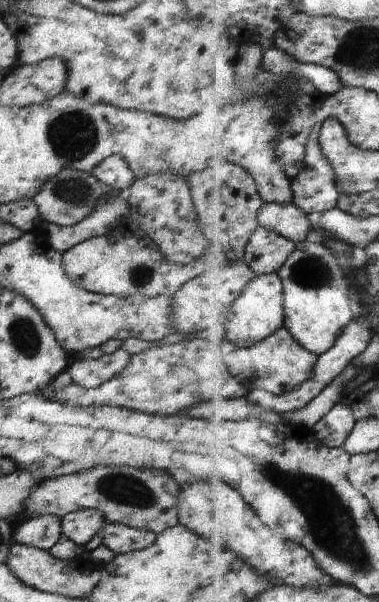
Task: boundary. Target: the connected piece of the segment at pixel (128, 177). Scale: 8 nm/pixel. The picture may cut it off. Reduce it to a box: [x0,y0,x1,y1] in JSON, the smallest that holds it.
[91,156,135,194]

